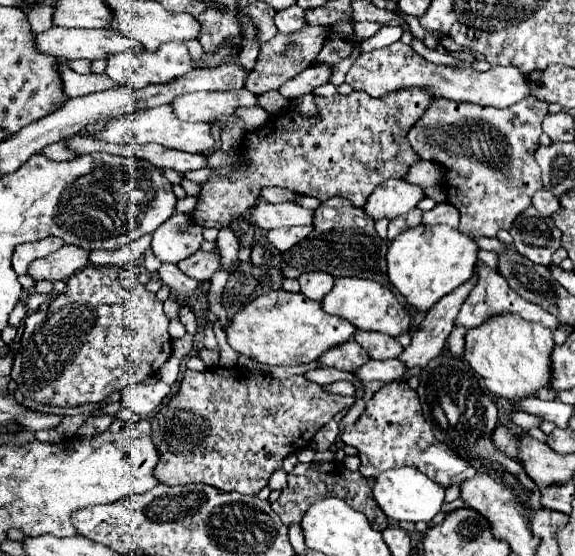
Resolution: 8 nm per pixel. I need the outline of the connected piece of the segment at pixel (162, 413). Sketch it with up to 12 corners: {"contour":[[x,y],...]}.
{"contour":[[184,371],[152,417],[164,485],[256,495],[354,397]]}

